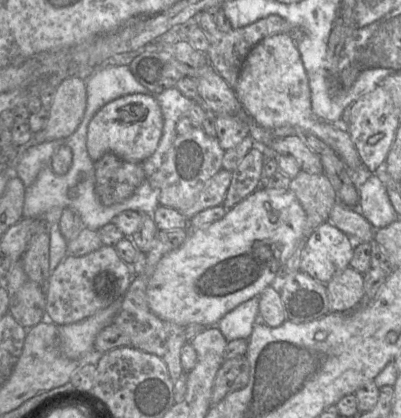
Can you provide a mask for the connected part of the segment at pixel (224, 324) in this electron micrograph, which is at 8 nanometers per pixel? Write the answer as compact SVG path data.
M253 297L226 313L216 326L227 342L234 339L248 340L258 315L259 297Z

